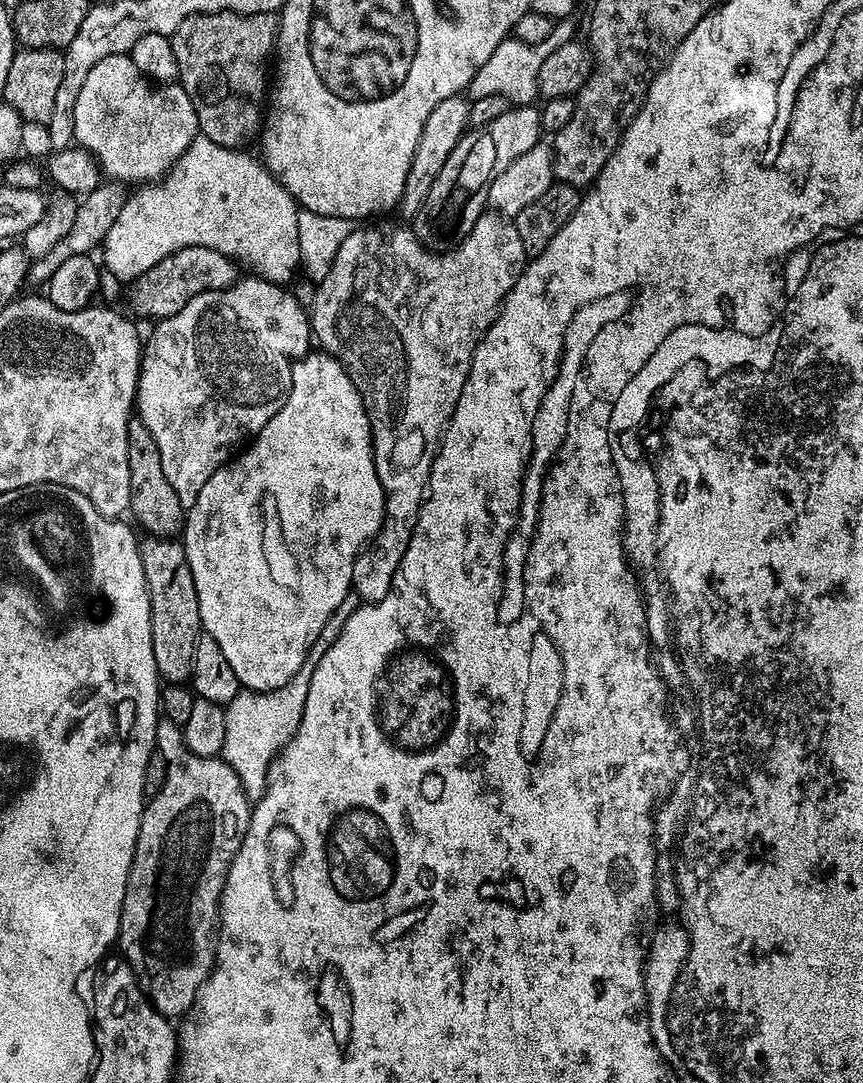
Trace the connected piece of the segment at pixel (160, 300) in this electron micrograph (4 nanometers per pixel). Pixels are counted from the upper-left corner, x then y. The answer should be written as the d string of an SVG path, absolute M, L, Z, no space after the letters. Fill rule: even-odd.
M204 246L183 248L158 262L158 266L150 266L146 274L142 274L131 285L132 308L140 316L156 316L163 318L178 314L190 298L198 298L203 292L214 292L222 287L220 280L220 264L227 265L226 254L218 254L218 250L210 250Z

